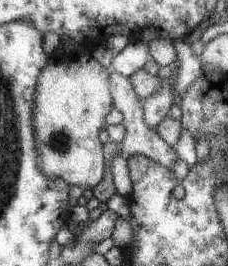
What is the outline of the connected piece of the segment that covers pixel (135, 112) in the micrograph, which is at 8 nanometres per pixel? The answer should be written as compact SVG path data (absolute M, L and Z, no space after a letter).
M112 72L112 75L110 75L110 97L114 99L114 107L123 115L123 125L126 130L119 155L125 160L133 155L146 156L158 163L164 164L164 167L172 170L174 158L179 158L179 156L176 150L170 147L150 124L145 122L143 99L137 96L130 78L124 77L120 73Z

